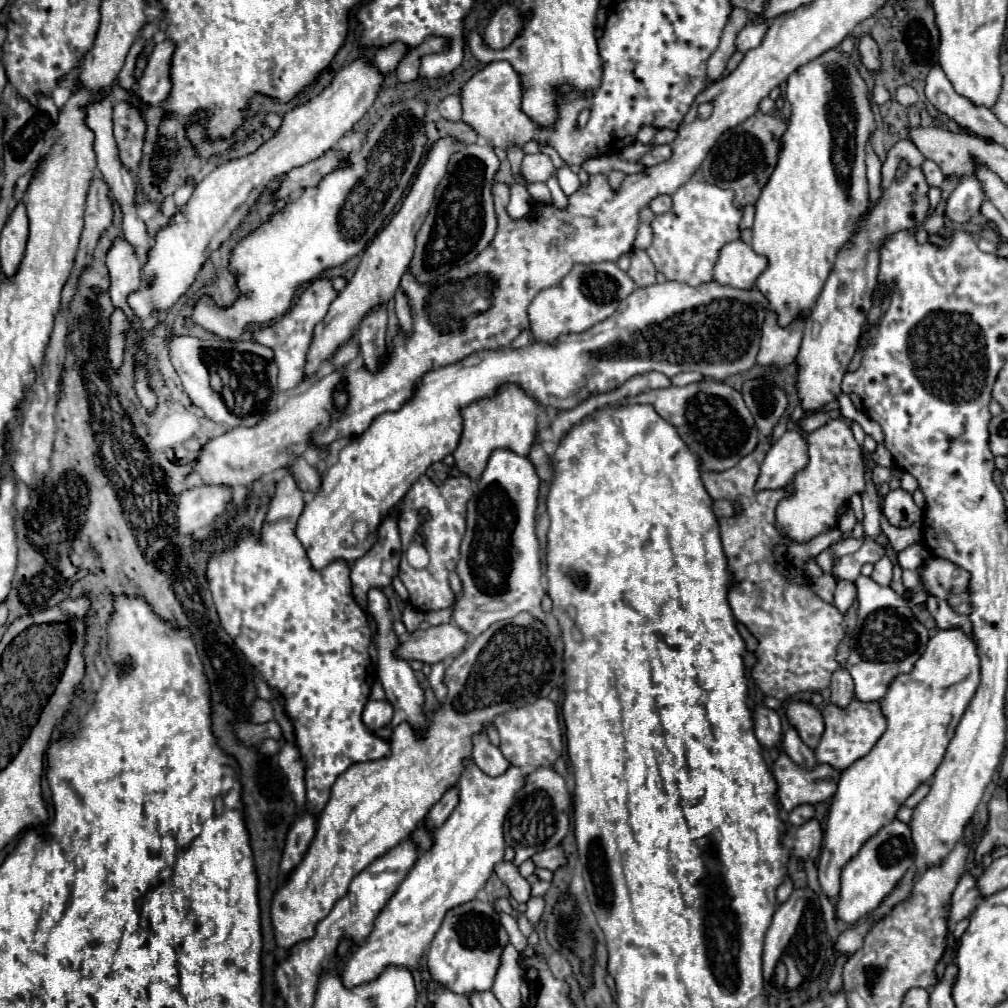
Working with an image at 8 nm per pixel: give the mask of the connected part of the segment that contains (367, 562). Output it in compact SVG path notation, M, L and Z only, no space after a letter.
M386 516L378 528L378 540L362 560L352 564L352 592L356 602L366 608L366 592L376 586L384 588L398 574L400 564L400 536L398 536L398 520L394 516Z

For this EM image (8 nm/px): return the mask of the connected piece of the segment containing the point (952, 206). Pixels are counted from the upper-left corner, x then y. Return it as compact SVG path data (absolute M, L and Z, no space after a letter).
M964 176L948 198L946 218L952 224L964 224L978 214L984 200L986 200L986 194L982 192L982 184L978 184L974 176Z

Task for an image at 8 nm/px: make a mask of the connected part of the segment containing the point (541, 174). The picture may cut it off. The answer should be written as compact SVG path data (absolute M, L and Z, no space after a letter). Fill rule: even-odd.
M528 154L522 160L522 174L528 182L546 182L556 174L556 168L546 154Z

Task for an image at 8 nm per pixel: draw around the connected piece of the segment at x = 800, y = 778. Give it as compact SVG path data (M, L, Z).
M786 754L774 762L774 778L778 782L780 804L786 812L800 804L818 804L834 796L840 780L838 768L830 764L818 764L812 770L794 764Z

